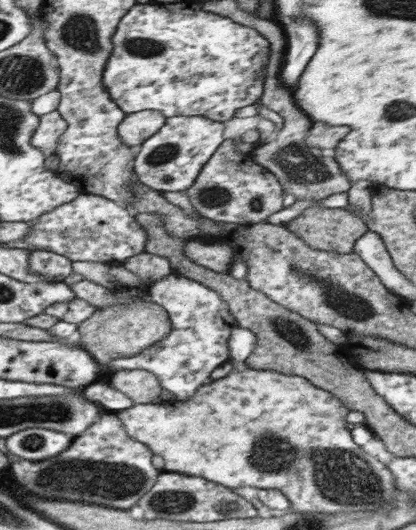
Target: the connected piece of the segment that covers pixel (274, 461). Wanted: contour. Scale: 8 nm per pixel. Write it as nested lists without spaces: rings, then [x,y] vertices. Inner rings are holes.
[[[245,367],[233,369],[227,376],[203,384],[187,401],[166,398],[159,404],[135,404],[129,409],[119,411],[117,417],[122,423],[127,423],[127,431],[131,431],[136,440],[147,443],[147,447],[151,447],[155,455],[161,455],[165,459],[165,472],[179,471],[185,475],[199,475],[231,489],[279,489],[289,499],[289,511],[292,513],[390,511],[395,505],[393,499],[397,494],[394,476],[385,464],[371,455],[365,455],[361,447],[354,442],[351,430],[347,429],[349,412],[350,409],[341,399],[329,391],[315,387],[307,378]],[[233,389],[251,389],[251,393],[257,395],[261,407],[265,407],[269,415],[251,415],[257,419],[247,417],[245,421],[235,421],[235,415],[229,415],[229,409],[233,409],[229,407],[233,405]]]

